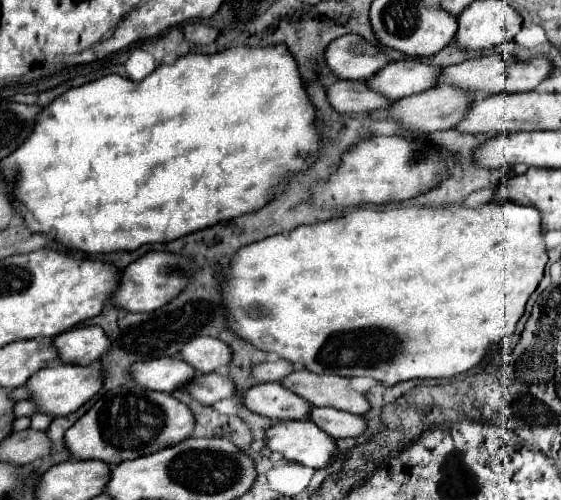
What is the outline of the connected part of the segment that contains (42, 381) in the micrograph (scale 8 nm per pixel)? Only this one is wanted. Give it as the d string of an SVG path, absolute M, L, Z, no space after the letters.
M98 363L92 365L56 365L56 367L46 367L30 377L30 383L26 387L32 391L32 401L38 403L40 413L48 415L68 415L74 413L78 407L82 407L86 401L90 401L104 385L104 369Z

